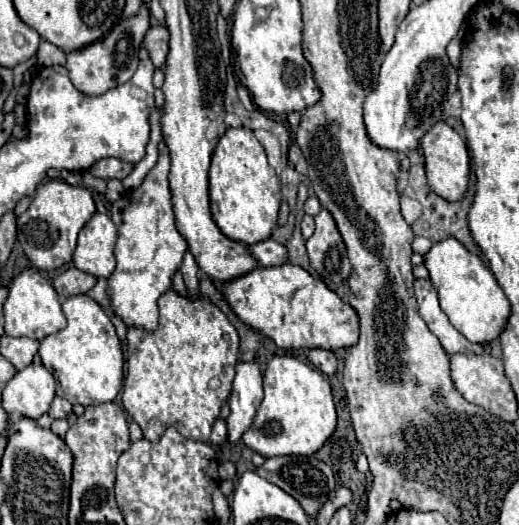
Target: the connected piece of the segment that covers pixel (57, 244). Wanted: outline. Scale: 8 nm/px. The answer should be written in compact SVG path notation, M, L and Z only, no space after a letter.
M45 180L37 186L37 194L27 208L17 218L17 238L23 252L39 270L57 270L71 262L77 234L95 214L95 204L87 188L71 186L63 180Z

